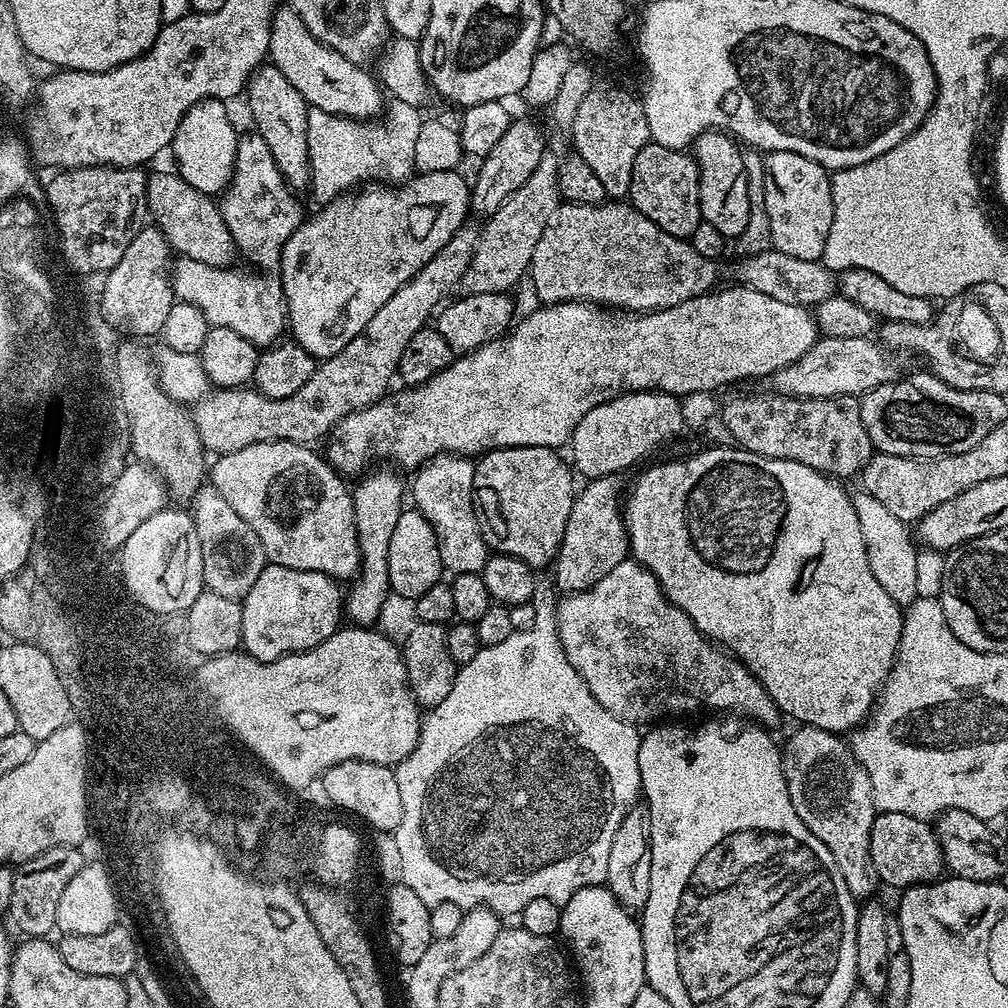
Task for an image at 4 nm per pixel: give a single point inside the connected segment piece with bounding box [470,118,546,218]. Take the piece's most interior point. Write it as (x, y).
(516, 156)

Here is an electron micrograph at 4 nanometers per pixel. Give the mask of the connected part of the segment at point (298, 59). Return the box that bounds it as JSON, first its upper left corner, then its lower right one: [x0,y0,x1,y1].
[268,6,386,121]

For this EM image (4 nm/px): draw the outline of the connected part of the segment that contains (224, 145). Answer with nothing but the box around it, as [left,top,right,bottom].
[171,100,238,198]

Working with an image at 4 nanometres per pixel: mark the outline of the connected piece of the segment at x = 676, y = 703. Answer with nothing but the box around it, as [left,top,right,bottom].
[555,558,782,730]

